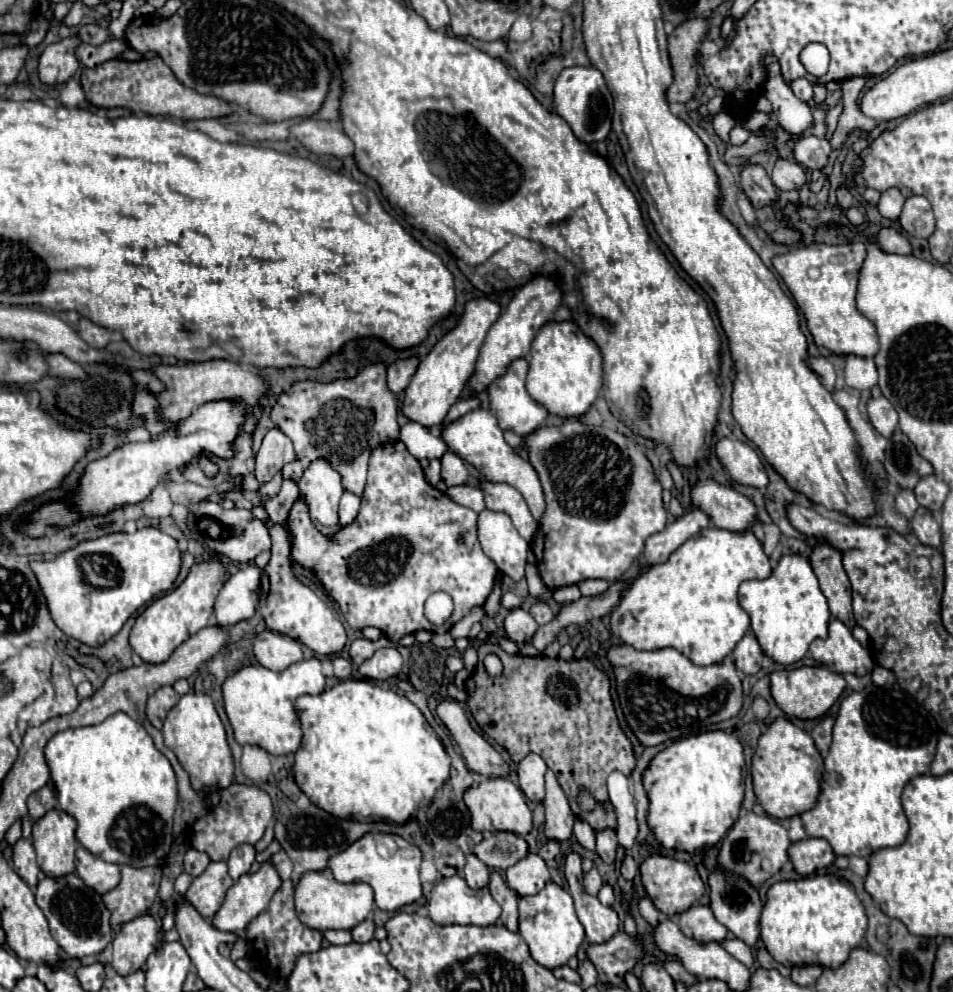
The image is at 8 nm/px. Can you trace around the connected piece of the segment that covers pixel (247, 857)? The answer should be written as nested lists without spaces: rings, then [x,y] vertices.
[[[244,844],[240,848],[234,848],[230,858],[228,858],[228,874],[232,876],[232,880],[238,880],[242,874],[246,874],[254,862],[256,850],[250,844]]]

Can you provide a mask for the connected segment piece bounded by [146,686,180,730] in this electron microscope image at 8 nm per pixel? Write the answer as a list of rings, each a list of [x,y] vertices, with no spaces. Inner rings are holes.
[[[164,686],[158,688],[150,698],[148,698],[148,706],[146,706],[146,716],[152,722],[154,728],[162,728],[162,722],[168,714],[168,710],[180,700],[180,696],[174,692],[172,686]]]

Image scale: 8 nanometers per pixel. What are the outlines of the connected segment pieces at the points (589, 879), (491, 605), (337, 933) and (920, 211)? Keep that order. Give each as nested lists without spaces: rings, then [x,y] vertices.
[[[592,868],[586,876],[584,876],[584,890],[588,892],[588,894],[598,894],[598,890],[600,890],[600,886],[602,886],[602,876],[598,874],[598,870],[596,868]]]
[[[496,583],[490,596],[488,597],[488,600],[484,604],[484,610],[487,616],[494,617],[498,614],[499,609],[501,607],[501,597],[502,593],[500,584]]]
[[[326,930],[326,940],[330,944],[350,944],[353,942],[348,930]]]
[[[924,196],[908,198],[900,214],[900,224],[910,236],[928,238],[934,232],[934,214],[930,202]]]

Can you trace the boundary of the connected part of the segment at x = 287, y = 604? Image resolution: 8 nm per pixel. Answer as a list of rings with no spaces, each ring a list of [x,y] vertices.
[[[278,524],[272,526],[270,536],[272,536],[272,558],[262,572],[262,586],[260,586],[262,590],[258,604],[258,612],[262,614],[268,630],[286,634],[302,642],[304,646],[312,648],[320,656],[338,654],[348,640],[342,620],[324,600],[320,600],[304,582],[296,578],[290,560],[290,542],[284,528]]]

